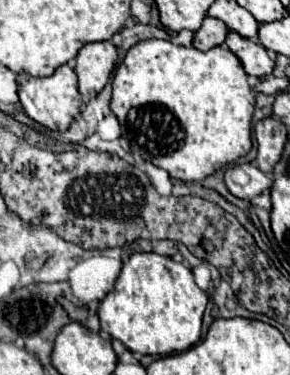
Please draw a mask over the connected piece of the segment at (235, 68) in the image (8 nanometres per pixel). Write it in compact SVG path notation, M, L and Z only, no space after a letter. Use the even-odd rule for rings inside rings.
M147 39L133 45L113 77L111 111L123 127L123 139L129 149L179 181L201 181L247 155L253 147L251 117L255 111L255 95L239 57L223 45L205 53L195 47L173 45L165 39Z

